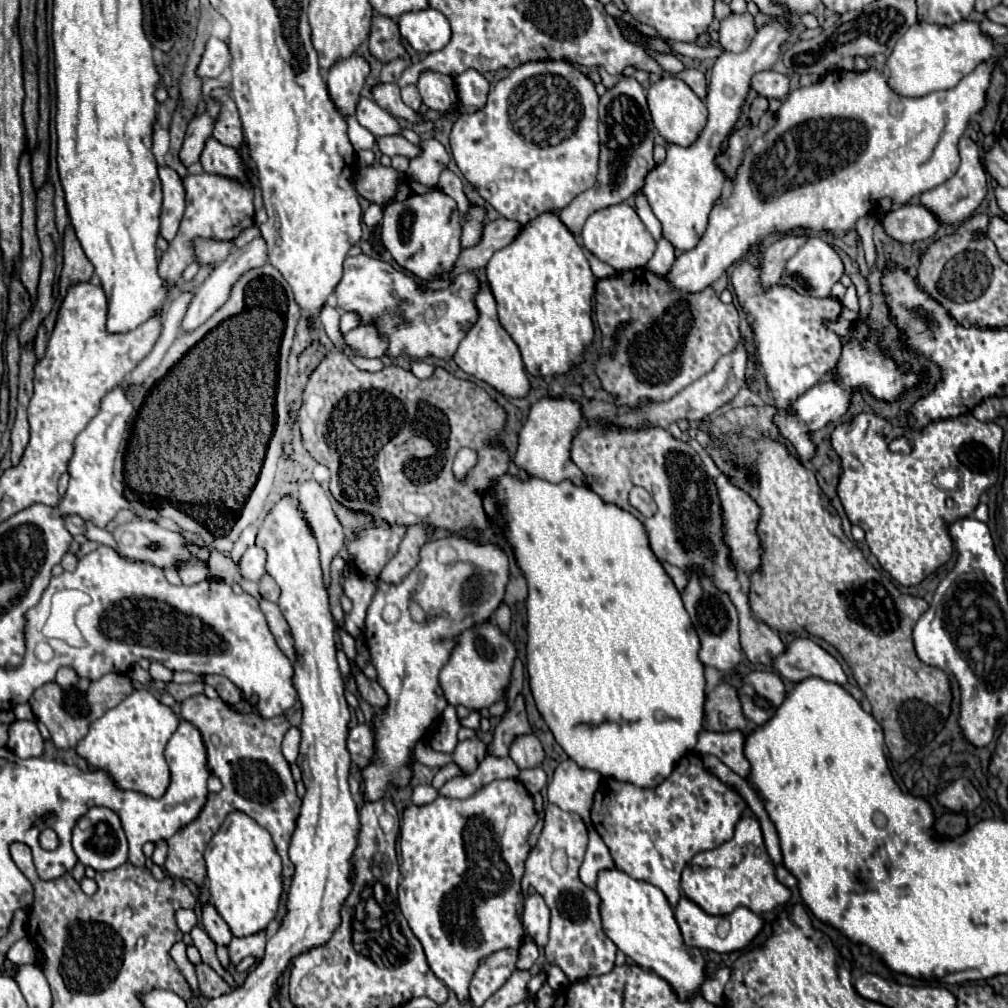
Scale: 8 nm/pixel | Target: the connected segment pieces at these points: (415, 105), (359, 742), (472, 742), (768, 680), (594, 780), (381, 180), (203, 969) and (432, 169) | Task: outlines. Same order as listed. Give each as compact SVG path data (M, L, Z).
M406 85L404 89L402 89L402 101L408 105L408 107L412 107L412 109L420 109L420 103L422 103L422 99L420 99L420 93L418 93L418 87L416 85Z
M356 725L354 729L350 729L348 751L352 755L352 763L356 769L372 761L372 741L374 741L374 733L368 725Z
M474 737L474 739L466 739L466 741L458 743L452 759L456 761L456 765L460 765L460 769L464 773L472 773L484 759L484 753L486 753L486 743L478 737Z
M752 671L750 675L742 677L740 701L744 707L744 715L756 727L762 727L774 717L784 697L786 697L786 687L780 675L772 671Z
M566 759L556 767L552 781L548 783L548 801L564 811L576 811L590 829L592 797L600 781L600 773L580 769L572 759Z
M374 165L374 167L364 167L356 175L354 187L368 201L388 205L394 199L396 189L400 187L400 181L404 181L404 179L406 179L406 175L396 171L394 167Z
M198 963L196 965L196 973L198 973L198 981L200 981L200 993L206 997L220 997L224 993L228 993L232 987L206 963Z
M436 139L422 141L420 145L422 145L424 153L410 161L410 167L408 167L406 175L408 175L408 179L416 179L418 183L422 183L426 187L436 187L438 179L440 179L440 173L450 163L450 155L442 147L442 143L438 143Z

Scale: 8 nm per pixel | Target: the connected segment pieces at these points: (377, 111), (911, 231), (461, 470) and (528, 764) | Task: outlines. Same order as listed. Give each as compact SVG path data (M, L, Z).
M362 97L356 107L356 119L362 127L366 127L374 137L386 137L386 135L402 135L402 127L396 117L392 117L388 111L380 109L372 99Z
M914 201L902 205L896 211L890 211L884 217L882 225L892 239L900 243L912 243L912 241L924 241L932 237L940 227L940 219L928 207Z
M460 449L454 461L454 477L458 481L464 481L464 475L468 475L468 469L476 465L476 451L474 449Z
M518 735L510 745L510 757L520 769L532 769L542 765L544 749L536 735Z

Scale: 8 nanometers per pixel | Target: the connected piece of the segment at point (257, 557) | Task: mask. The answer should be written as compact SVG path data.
M248 547L246 553L242 555L242 559L238 561L238 567L240 567L240 573L244 579L250 579L250 581L260 581L260 577L266 573L264 569L264 563L266 563L266 553L262 547Z

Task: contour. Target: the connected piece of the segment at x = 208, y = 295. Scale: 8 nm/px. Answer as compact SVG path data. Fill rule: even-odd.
M262 237L250 241L250 243L248 243L246 247L242 247L242 249L232 249L232 253L228 255L228 259L222 261L220 265L216 265L214 271L208 275L208 279L194 291L194 297L192 297L192 301L190 301L188 309L186 309L186 315L184 315L182 323L180 323L180 329L182 329L184 333L192 333L192 331L198 329L200 325L204 325L204 323L228 301L230 291L232 291L232 287L236 285L236 281L238 281L244 273L248 273L250 269L262 267L264 263L266 263L266 243L264 243Z

